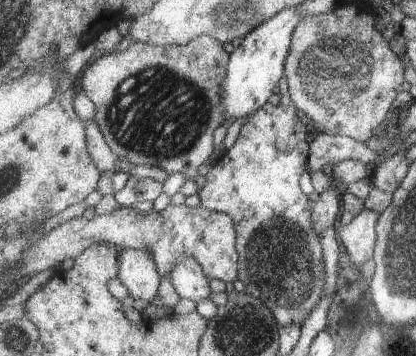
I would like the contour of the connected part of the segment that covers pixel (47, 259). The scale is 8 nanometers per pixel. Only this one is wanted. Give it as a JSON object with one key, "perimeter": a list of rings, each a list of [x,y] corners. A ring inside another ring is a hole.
{"perimeter":[[[171,205],[164,211],[140,213],[131,208],[120,207],[110,214],[95,216],[90,221],[73,218],[59,224],[41,239],[33,241],[21,255],[22,263],[19,275],[35,275],[46,269],[60,272],[60,266],[67,258],[77,259],[91,245],[107,243],[118,249],[146,250],[151,252],[153,260],[162,277],[169,278],[172,270],[181,263],[184,256],[192,256],[203,267],[206,277],[233,283],[239,279],[238,234],[231,216],[215,212],[209,208],[189,207],[189,205]]]}

